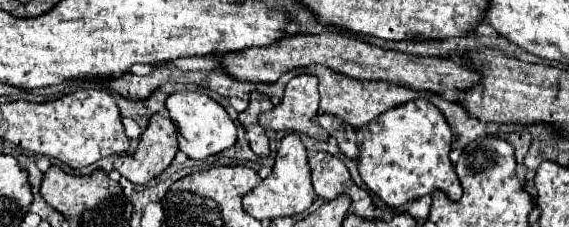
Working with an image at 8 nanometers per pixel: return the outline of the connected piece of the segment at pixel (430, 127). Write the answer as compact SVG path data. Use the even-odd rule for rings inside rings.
M417 98L393 110L387 110L385 114L381 114L381 118L359 130L325 112L319 112L315 116L315 122L337 138L343 154L357 160L363 182L387 206L403 206L411 200L431 194L437 188L445 190L445 194L449 194L449 198L453 200L461 198L463 190L455 174L455 166L449 160L453 132L443 112L425 98Z

